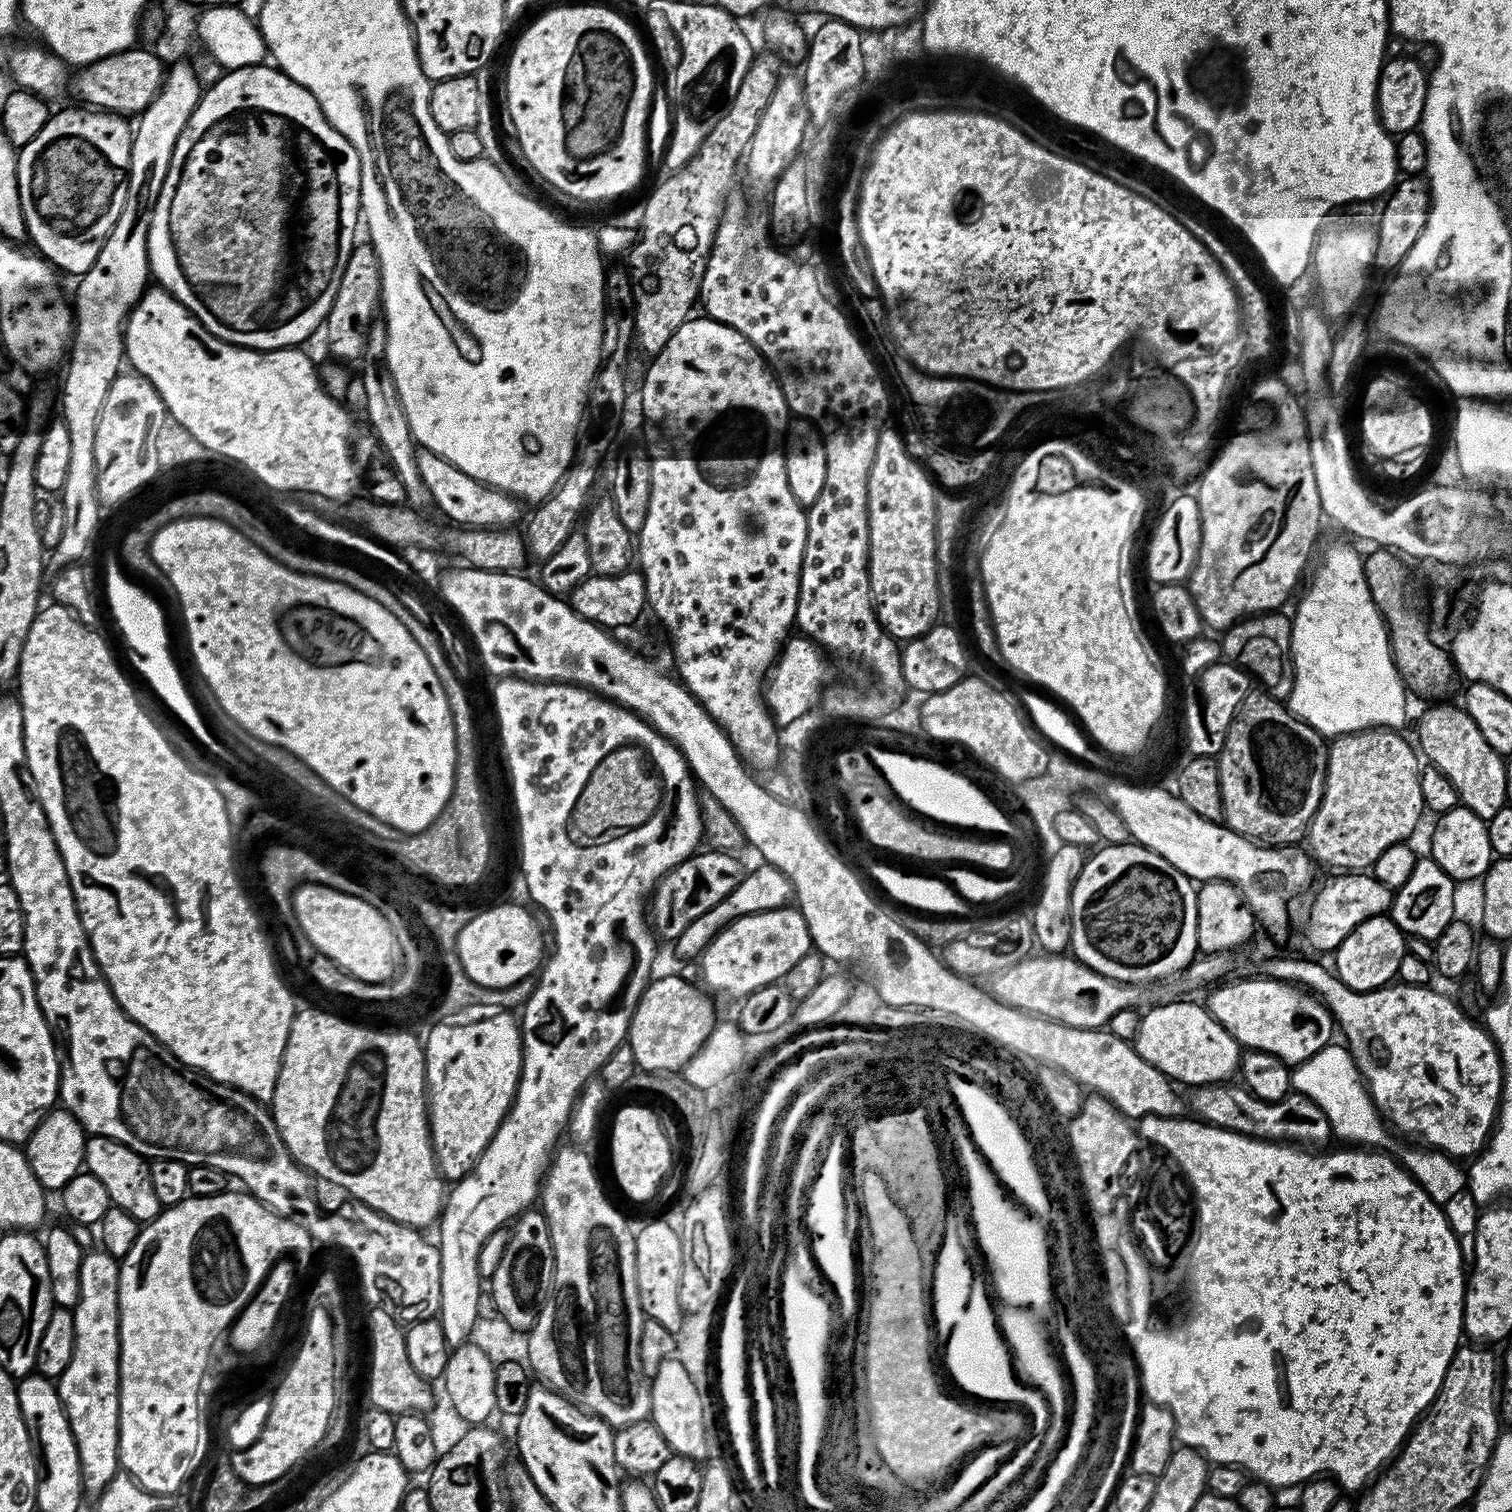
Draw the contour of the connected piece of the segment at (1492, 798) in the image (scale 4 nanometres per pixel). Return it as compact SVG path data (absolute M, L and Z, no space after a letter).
M1440 704L1424 716L1420 724L1420 744L1418 748L1433 768L1442 770L1460 796L1460 804L1469 808L1472 815L1486 822L1498 814L1509 803L1510 794L1506 790L1506 778L1510 774L1505 757L1498 755L1494 746L1482 738L1482 730L1474 726L1474 718L1463 707L1451 708Z

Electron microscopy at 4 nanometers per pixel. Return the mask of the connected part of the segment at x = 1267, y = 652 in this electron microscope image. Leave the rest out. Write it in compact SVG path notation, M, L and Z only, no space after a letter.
M1277 610L1250 616L1236 621L1223 633L1223 659L1247 673L1267 695L1281 702L1287 701L1296 681L1296 663L1292 657L1292 620L1284 614Z

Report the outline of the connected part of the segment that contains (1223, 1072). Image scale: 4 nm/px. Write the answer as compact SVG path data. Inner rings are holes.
M1176 1000L1146 1011L1140 1018L1140 1029L1134 1041L1136 1052L1173 1082L1199 1086L1231 1081L1240 1064L1242 1049L1220 1025L1203 1003Z

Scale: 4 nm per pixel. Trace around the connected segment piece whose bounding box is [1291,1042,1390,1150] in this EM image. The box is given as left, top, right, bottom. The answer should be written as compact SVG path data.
M1329 1042L1325 1048L1318 1050L1301 1064L1291 1069L1291 1087L1310 1098L1326 1114L1333 1133L1337 1137L1349 1140L1352 1146L1367 1146L1376 1150L1388 1140L1389 1125L1380 1114L1372 1094L1364 1083L1360 1068L1352 1053L1343 1043Z

